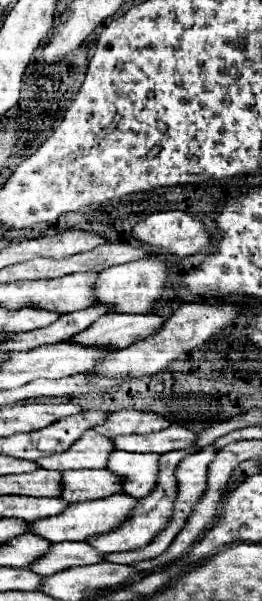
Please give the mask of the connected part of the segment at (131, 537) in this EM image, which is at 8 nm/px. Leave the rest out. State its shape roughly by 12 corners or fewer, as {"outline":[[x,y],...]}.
{"outline":[[192,450],[160,456],[156,490],[116,530],[86,538],[102,554],[144,548],[168,524],[174,470]]}

